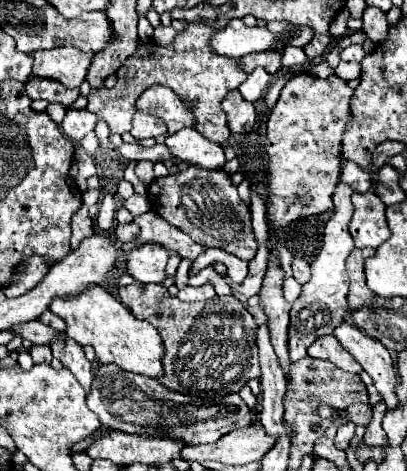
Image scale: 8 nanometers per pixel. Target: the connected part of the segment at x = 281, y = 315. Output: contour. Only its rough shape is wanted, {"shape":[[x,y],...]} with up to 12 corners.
{"shape":[[271,254],[259,298],[287,380],[289,310],[283,270]]}

